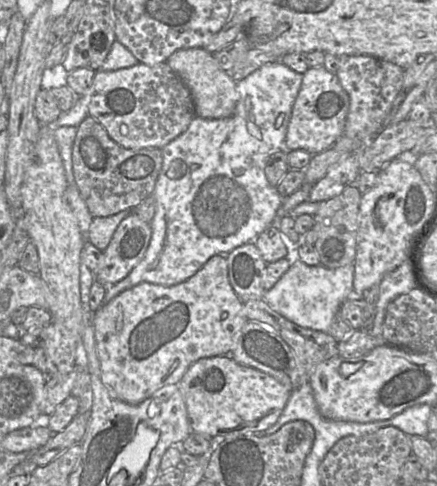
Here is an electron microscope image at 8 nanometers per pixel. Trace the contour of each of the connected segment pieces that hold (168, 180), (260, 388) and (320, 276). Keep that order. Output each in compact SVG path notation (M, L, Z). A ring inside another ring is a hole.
M281 60L267 63L249 74L244 79L236 82L236 91L238 100L235 106L234 113L226 118L206 119L195 116L187 129L176 137L174 140L161 148L163 163L162 168L157 178L152 196L155 200L155 214L151 221L151 237L143 259L131 270L131 272L119 282L106 286L106 293L103 299L103 304L111 301L115 296L124 290L130 289L140 283L152 283L163 286L172 286L182 283L192 277L212 256L222 255L227 256L233 249L244 245L248 242L253 242L263 231L272 226L277 220L277 213L282 206L284 198L278 192L277 187L272 186L266 177L265 167L269 157L275 152L286 150L285 138L289 121L291 118L292 108L297 98L302 85L303 74L297 73L285 66ZM254 123L261 131L261 139L252 136L248 131L248 124Z
M230 355L202 358L185 372L178 389L186 404L191 431L211 439L239 432L261 432L276 423L290 397L284 385L258 369L238 364Z
M301 260L295 261L278 282L263 296L272 310L298 326L329 333L340 306L354 290L354 263L336 269L323 265L309 266Z

